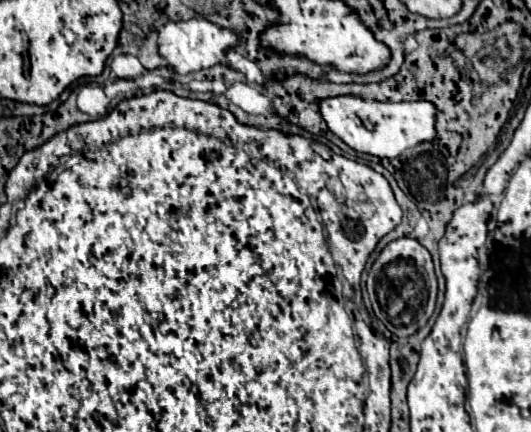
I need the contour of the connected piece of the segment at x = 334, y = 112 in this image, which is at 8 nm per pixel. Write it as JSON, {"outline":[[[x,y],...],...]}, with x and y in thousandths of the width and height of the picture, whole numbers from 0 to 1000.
{"outline":[[[625,225],[603,234],[603,257],[618,299],[637,313],[655,340],[697,354],[708,363],[742,368],[765,345],[783,340],[787,331],[814,326],[821,317],[821,243],[810,234],[757,234],[757,238],[716,238],[689,234],[678,225]]]}

